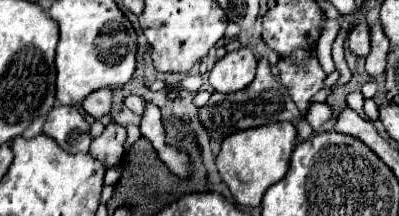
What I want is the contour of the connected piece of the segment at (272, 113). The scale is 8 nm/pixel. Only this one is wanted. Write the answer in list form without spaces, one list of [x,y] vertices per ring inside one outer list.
[[[259,58],[259,68],[257,68],[257,76],[255,80],[233,94],[211,94],[209,104],[205,108],[199,110],[199,120],[201,124],[209,130],[211,138],[215,140],[223,140],[225,136],[239,132],[239,130],[247,130],[253,126],[263,126],[263,124],[271,124],[271,122],[295,122],[301,120],[303,116],[299,116],[299,110],[295,108],[295,102],[291,100],[287,88],[283,88],[283,84],[279,84],[279,80],[275,80],[275,76],[271,76],[271,64],[267,58]]]

